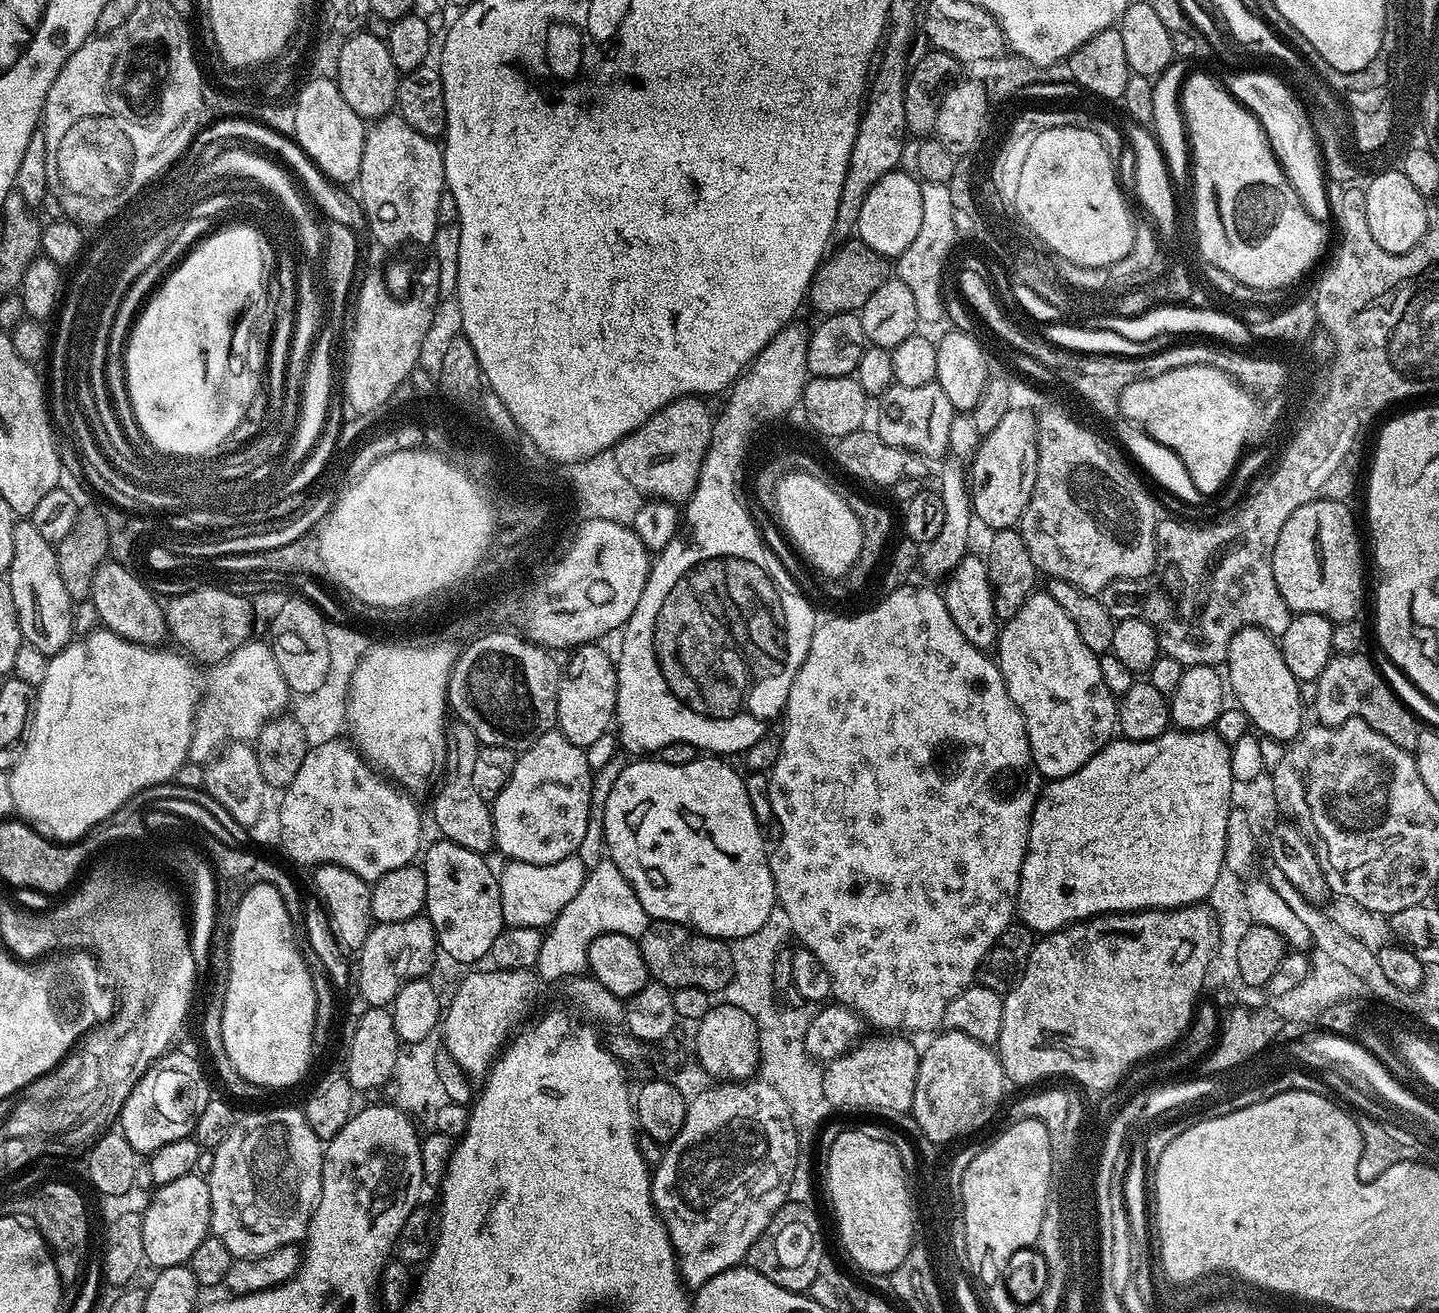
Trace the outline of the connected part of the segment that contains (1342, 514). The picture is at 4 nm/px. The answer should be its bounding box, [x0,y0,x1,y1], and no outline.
[1272,499,1364,624]

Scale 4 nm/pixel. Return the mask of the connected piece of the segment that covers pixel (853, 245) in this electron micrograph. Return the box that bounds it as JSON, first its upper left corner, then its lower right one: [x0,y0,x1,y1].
[810,238,890,314]

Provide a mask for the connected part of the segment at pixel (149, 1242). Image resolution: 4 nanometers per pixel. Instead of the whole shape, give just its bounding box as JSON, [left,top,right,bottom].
[142,1174,212,1270]

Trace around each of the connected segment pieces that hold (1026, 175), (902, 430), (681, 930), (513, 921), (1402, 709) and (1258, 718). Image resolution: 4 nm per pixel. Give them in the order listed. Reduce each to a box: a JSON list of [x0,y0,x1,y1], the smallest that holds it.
[[1018,126,1135,268],[874,382,958,457],[638,920,738,994],[498,855,587,930],[1314,652,1421,753],[1227,628,1306,742]]

